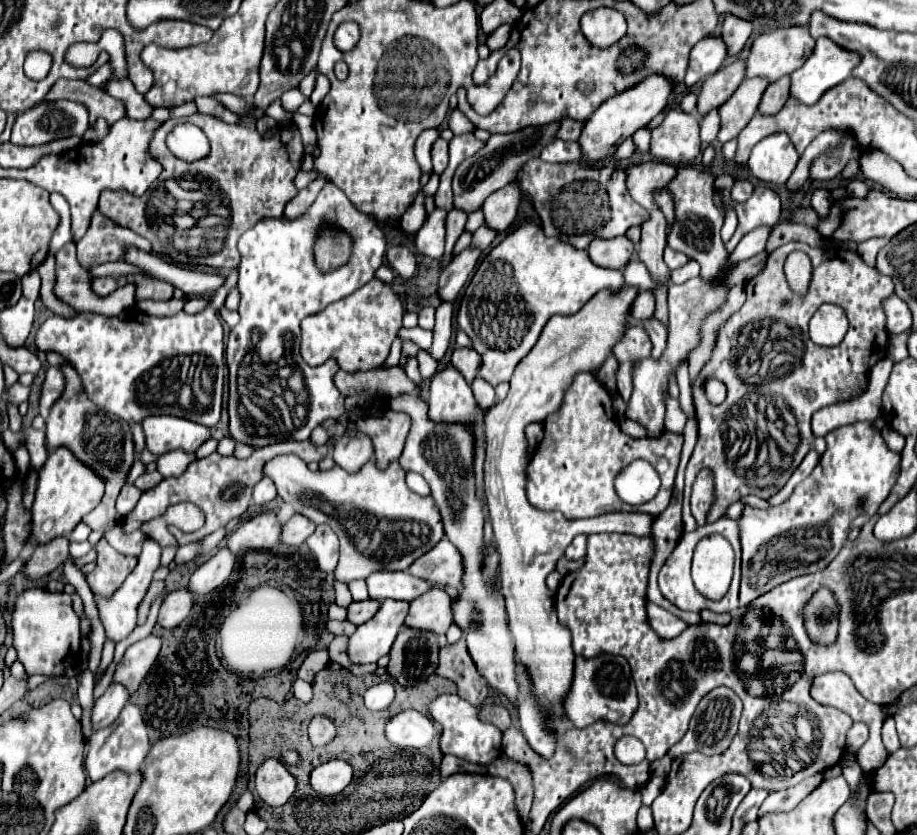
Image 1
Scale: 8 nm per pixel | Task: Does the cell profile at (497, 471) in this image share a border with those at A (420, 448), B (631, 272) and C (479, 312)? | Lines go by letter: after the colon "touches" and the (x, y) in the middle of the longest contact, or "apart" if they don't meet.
A: touches (513, 640)
B: touches (633, 286)
C: touches (562, 314)

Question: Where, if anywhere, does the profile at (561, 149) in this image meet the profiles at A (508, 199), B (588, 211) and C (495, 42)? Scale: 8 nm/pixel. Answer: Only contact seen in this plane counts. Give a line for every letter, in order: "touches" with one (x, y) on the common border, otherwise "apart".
A: apart
B: touches (557, 162)
C: apart

